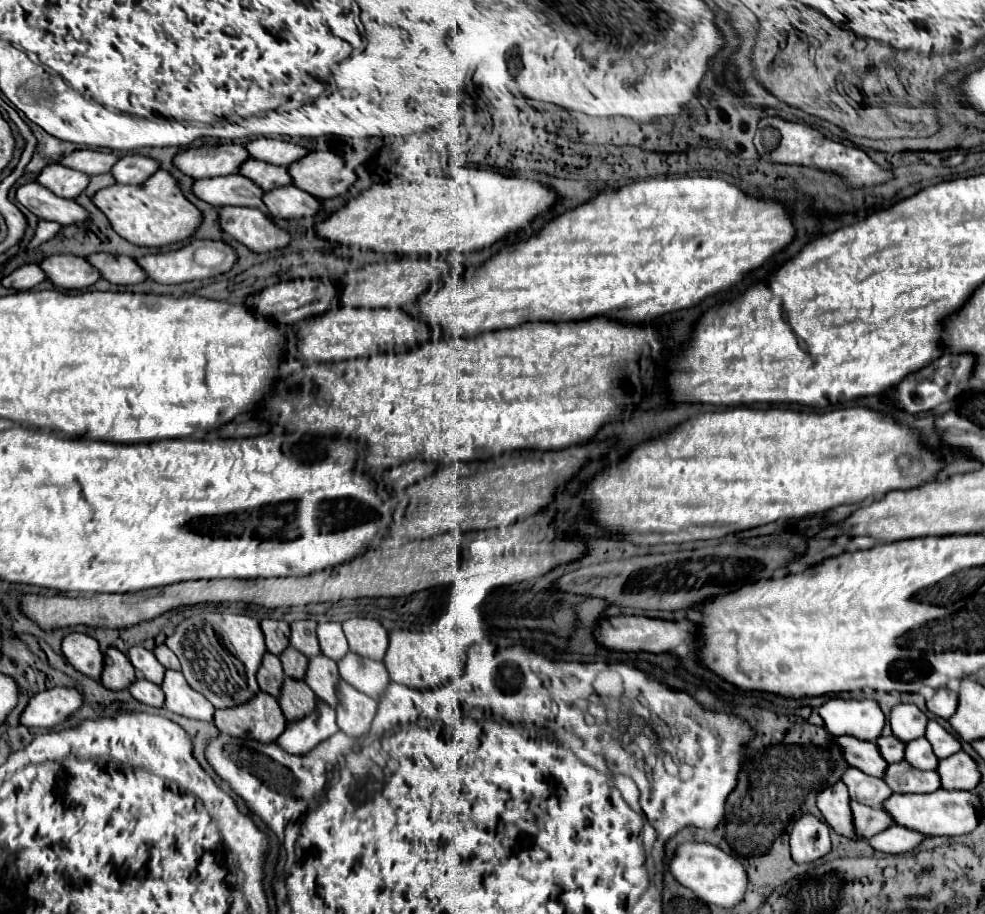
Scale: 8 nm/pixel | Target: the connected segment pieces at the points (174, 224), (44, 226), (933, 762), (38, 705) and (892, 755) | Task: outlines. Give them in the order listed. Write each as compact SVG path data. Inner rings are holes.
M159 169L151 179L143 185L111 185L101 189L93 203L107 215L113 229L127 241L143 247L165 247L171 243L185 241L195 235L203 221L201 209L197 209L179 189L177 179L169 173Z
M40 220L39 225L37 225L37 231L35 231L35 237L31 239L31 243L29 243L29 251L33 251L33 249L37 249L39 245L43 245L45 241L49 241L49 239L53 239L61 229L61 225L51 221Z
M919 737L905 745L905 761L925 771L935 771L939 765L939 757L931 751L931 743L927 743L925 737Z
M53 687L37 693L27 709L21 715L21 723L27 727L43 727L51 729L65 719L69 719L73 713L77 713L83 707L83 693L75 687Z
M895 735L879 737L877 743L879 743L879 751L887 759L887 763L903 761L903 743L899 739L895 739Z

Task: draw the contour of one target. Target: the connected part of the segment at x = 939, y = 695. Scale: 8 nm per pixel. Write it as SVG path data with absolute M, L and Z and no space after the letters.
M937 689L935 695L927 701L927 709L943 719L949 719L951 715L955 715L955 707L959 705L959 693L951 691L951 689Z

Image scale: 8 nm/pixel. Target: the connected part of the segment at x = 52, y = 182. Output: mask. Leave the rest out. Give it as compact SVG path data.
M63 165L45 167L43 173L37 177L37 181L47 185L53 193L57 193L61 197L69 197L69 199L79 197L85 191L85 187L89 185L87 175L83 175L81 171L63 167Z

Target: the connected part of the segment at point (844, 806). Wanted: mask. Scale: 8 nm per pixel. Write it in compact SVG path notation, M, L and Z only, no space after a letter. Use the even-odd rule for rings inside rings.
M843 781L835 783L833 787L827 787L817 797L817 807L821 809L825 821L829 823L829 827L835 833L849 837L849 839L861 839L855 831L849 803L851 801L849 801L849 793L847 793L847 785Z

